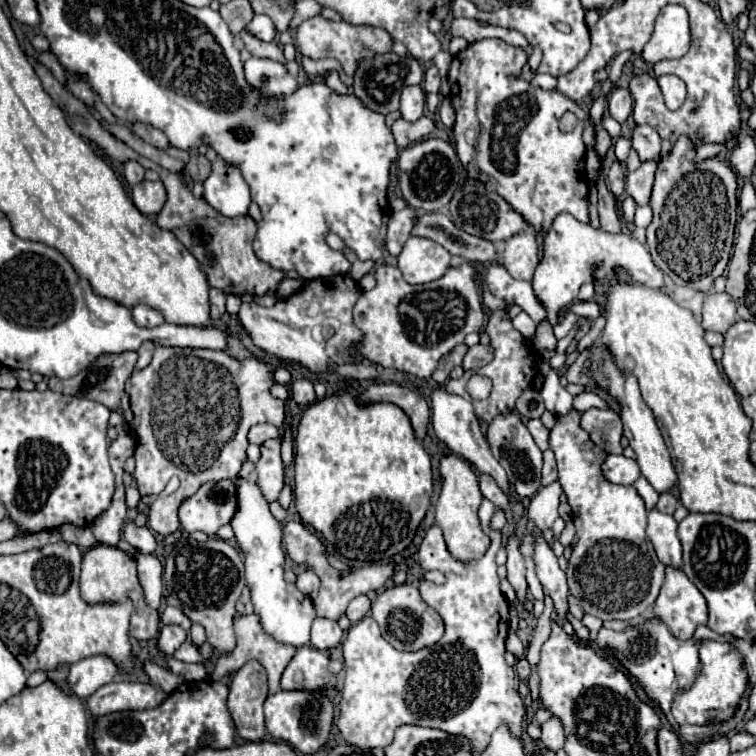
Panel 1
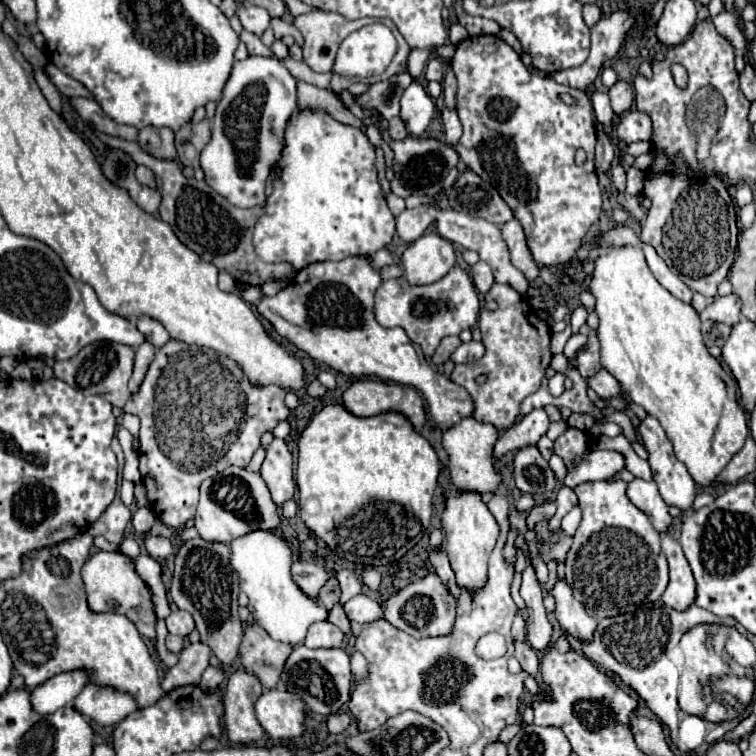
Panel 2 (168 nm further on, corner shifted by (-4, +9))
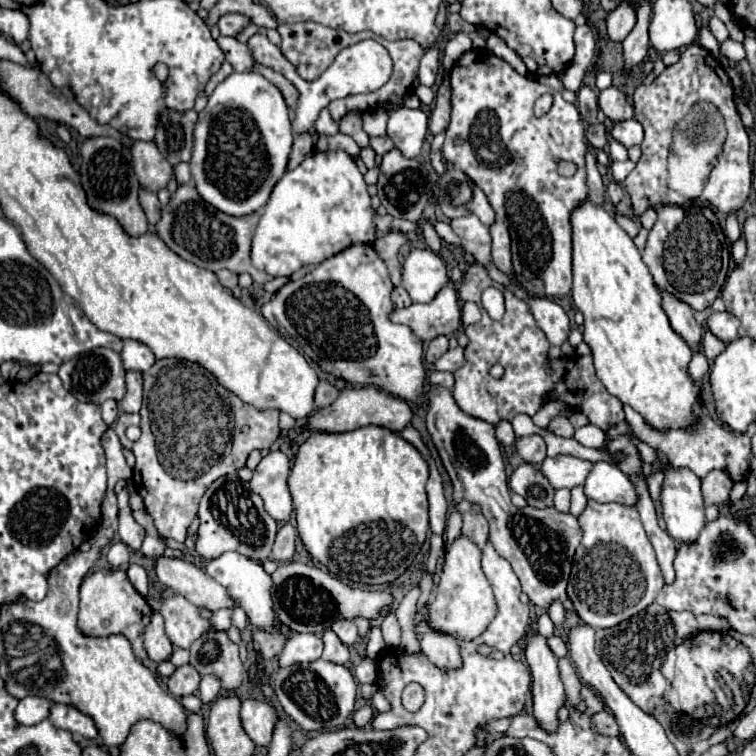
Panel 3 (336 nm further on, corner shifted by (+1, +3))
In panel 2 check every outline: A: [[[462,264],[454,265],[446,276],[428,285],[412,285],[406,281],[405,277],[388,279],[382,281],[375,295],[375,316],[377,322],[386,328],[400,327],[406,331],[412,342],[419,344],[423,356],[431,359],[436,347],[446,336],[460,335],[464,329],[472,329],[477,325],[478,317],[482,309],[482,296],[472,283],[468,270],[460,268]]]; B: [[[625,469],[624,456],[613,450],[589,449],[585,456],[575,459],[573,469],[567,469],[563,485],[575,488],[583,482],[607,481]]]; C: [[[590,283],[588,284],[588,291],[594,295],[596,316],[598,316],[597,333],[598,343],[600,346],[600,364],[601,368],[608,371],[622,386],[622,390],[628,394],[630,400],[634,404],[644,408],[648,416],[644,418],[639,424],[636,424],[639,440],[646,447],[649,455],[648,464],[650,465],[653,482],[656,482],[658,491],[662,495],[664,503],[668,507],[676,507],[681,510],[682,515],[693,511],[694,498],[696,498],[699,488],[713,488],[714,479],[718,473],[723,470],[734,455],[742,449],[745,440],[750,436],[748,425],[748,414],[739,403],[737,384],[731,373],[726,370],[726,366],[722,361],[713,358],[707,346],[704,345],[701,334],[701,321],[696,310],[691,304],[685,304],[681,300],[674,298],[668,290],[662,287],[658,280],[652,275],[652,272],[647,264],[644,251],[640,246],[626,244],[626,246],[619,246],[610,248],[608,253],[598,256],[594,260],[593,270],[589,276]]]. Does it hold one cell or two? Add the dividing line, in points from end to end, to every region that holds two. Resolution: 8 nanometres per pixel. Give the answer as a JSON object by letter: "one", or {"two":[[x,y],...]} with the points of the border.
{"A":"one","B":"one","C":{"two":[[648,415],[651,415],[659,423],[672,446],[673,452],[700,487]]}}

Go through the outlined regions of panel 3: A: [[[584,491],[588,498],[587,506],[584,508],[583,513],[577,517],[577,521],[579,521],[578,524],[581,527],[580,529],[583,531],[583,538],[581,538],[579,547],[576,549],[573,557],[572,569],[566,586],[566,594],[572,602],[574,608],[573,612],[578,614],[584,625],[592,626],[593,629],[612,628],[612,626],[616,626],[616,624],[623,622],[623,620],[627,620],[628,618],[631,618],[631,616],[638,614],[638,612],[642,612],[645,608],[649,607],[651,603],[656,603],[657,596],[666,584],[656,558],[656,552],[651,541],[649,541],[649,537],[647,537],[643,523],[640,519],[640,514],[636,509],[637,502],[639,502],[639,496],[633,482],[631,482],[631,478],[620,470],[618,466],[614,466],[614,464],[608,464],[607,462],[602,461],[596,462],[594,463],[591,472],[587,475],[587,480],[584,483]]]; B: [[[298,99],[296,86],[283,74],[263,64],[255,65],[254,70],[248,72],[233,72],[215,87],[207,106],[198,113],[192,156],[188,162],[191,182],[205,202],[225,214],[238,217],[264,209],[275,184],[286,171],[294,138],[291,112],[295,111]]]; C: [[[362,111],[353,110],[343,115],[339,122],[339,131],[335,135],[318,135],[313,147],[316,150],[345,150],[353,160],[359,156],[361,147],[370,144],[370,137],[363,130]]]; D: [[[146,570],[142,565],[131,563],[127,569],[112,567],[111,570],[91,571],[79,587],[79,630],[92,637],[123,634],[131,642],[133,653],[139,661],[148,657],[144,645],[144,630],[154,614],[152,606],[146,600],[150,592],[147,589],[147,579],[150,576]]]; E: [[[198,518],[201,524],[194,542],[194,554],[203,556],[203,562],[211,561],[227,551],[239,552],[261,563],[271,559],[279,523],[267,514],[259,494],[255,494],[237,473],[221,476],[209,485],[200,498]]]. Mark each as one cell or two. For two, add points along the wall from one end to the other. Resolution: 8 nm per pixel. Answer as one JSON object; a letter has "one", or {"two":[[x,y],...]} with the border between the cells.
{"A":{"two":[[588,499],[591,498],[604,502],[614,501],[635,507]]},"B":{"two":[[253,70],[262,73],[282,93],[284,102],[291,111]]},"C":{"two":[[339,131],[347,134],[360,147]]},"D":{"two":[[126,569],[126,576],[130,583],[142,595],[146,596]]},"E":"one"}

